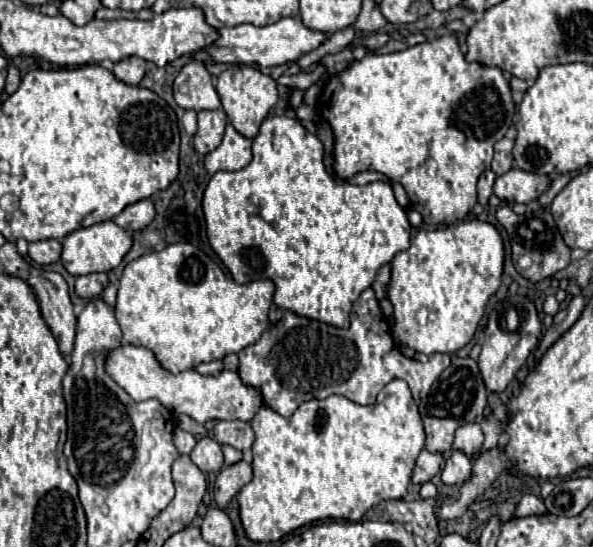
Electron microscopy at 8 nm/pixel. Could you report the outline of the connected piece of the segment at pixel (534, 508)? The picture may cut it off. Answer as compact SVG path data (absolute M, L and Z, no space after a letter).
M527 494L521 498L519 506L517 506L517 512L515 516L539 516L539 514L545 514L545 504L541 498L533 496L533 494Z

